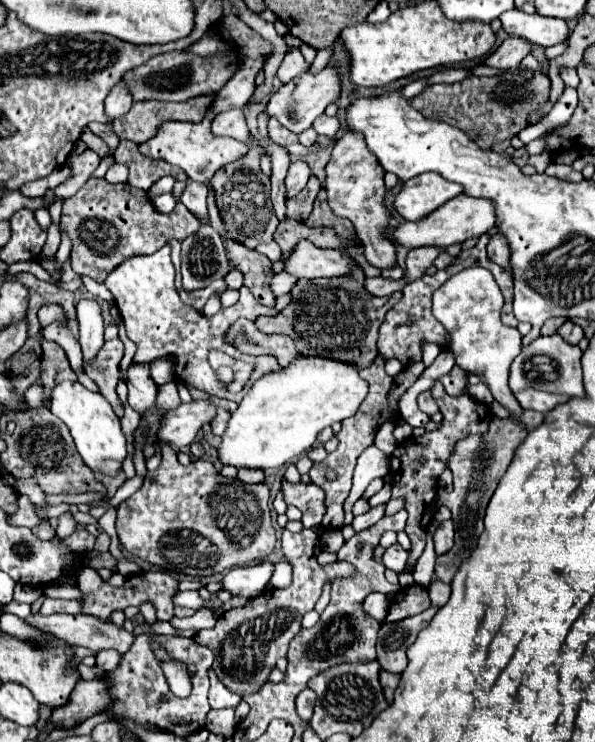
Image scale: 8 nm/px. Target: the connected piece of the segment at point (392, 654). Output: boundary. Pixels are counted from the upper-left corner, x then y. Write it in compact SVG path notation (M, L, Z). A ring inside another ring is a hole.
M432 606L432 608L424 610L422 614L400 620L396 624L390 624L390 622L382 624L382 628L378 632L378 644L376 644L378 662L380 662L382 670L400 674L406 668L406 664L408 664L408 660L406 660L408 646L416 640L418 632L430 624L436 610L438 608Z

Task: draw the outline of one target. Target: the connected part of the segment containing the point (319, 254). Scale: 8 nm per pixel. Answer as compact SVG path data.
M310 240L296 244L294 254L286 262L286 272L298 278L336 278L350 274L358 264L338 250L324 250Z

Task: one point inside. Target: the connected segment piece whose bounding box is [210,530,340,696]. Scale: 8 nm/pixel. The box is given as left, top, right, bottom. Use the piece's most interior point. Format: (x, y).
(247, 641)

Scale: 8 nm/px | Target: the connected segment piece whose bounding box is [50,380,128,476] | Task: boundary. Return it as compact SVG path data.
M68 380L52 390L50 410L68 426L76 442L78 454L92 472L104 476L118 476L118 472L122 470L122 462L128 456L128 446L126 436L120 428L120 418L114 414L112 406L106 402L106 398L102 398L102 394L94 394L86 390L80 382Z

